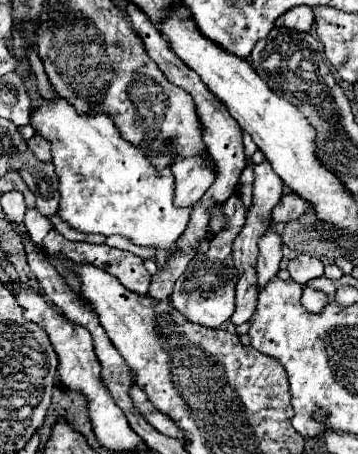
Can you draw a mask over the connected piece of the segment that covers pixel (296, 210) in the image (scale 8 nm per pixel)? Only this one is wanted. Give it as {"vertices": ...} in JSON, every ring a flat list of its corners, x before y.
{"vertices":[[295,193,283,195,279,207,275,207,275,211,273,211,273,221,287,223,291,219,297,219,299,215,303,215,303,211,307,211,307,207,309,207,309,203,305,203,303,197,299,197]]}

